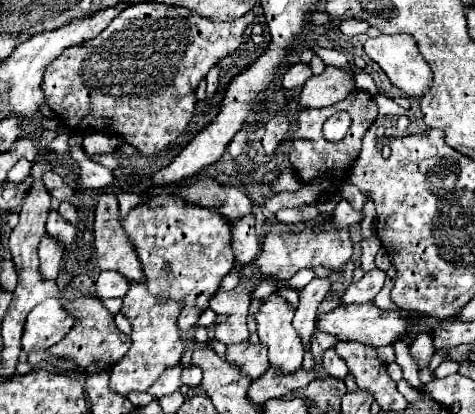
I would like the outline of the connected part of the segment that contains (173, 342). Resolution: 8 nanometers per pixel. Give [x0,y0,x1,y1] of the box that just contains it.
[110,282,184,396]

